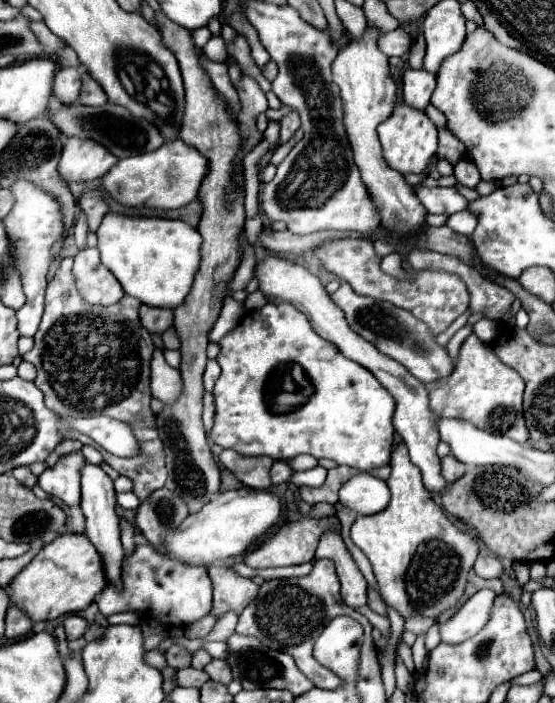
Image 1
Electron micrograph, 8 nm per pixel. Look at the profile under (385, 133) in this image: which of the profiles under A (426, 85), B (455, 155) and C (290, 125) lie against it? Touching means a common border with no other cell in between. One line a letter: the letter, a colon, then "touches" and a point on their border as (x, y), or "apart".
A: touches (411, 106)
B: touches (437, 141)
C: apart

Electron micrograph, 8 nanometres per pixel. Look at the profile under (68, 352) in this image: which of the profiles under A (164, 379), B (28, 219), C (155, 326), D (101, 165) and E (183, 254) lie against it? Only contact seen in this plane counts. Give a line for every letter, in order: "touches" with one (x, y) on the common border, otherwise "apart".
A: touches (149, 372)
B: touches (43, 306)
C: touches (141, 322)
D: apart
E: touches (134, 298)

